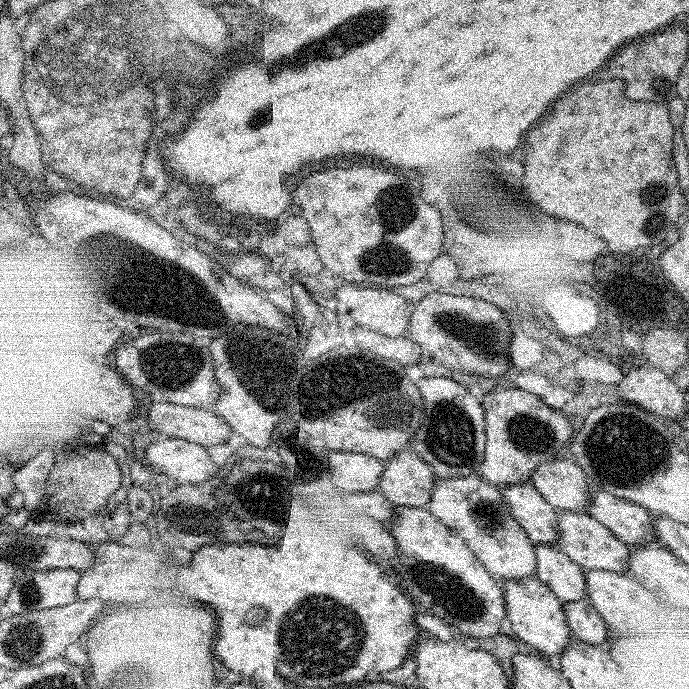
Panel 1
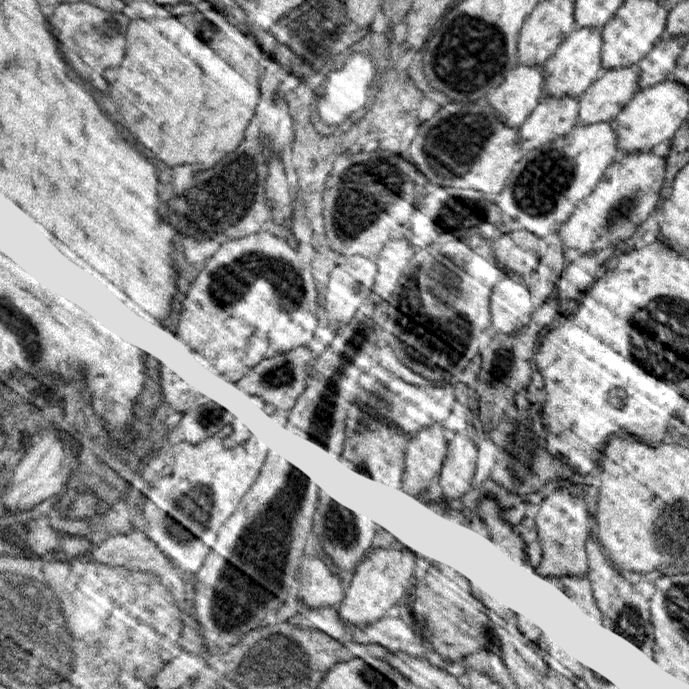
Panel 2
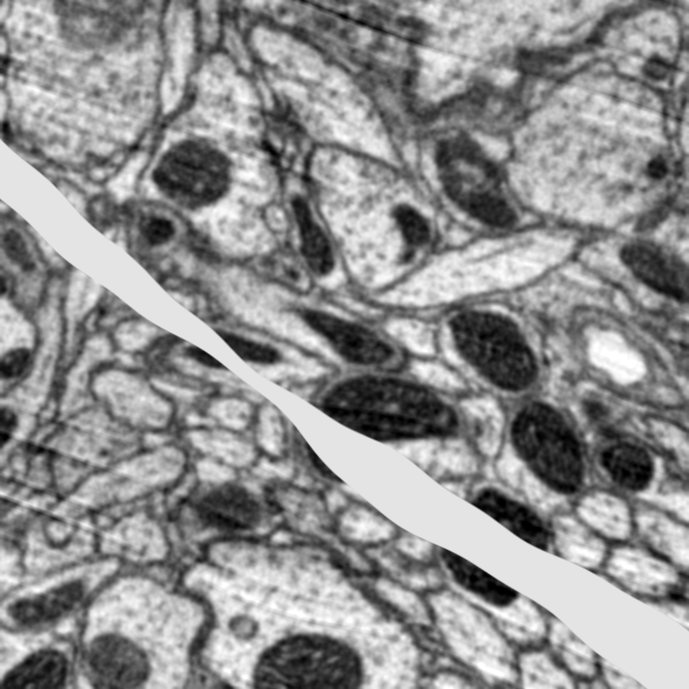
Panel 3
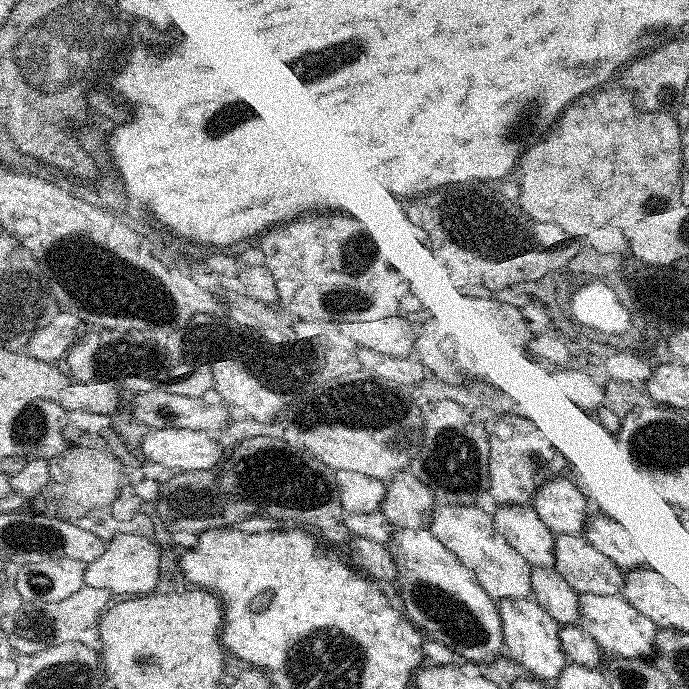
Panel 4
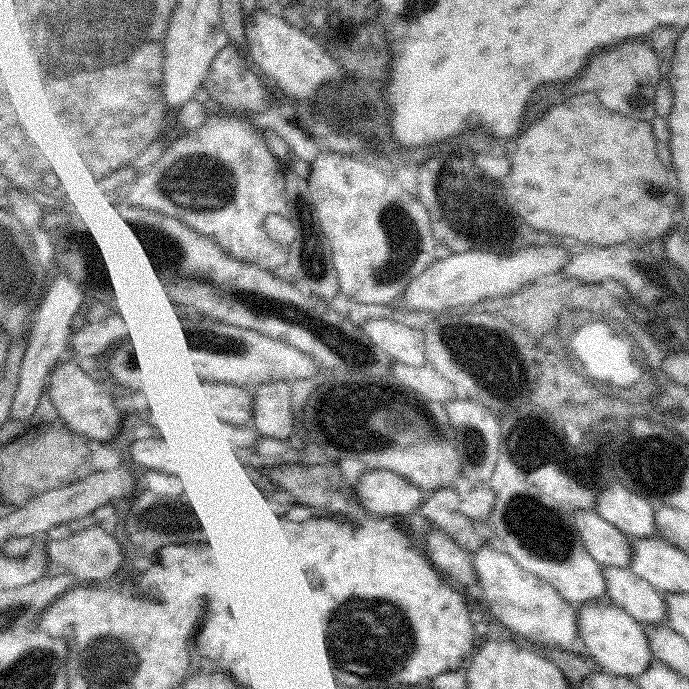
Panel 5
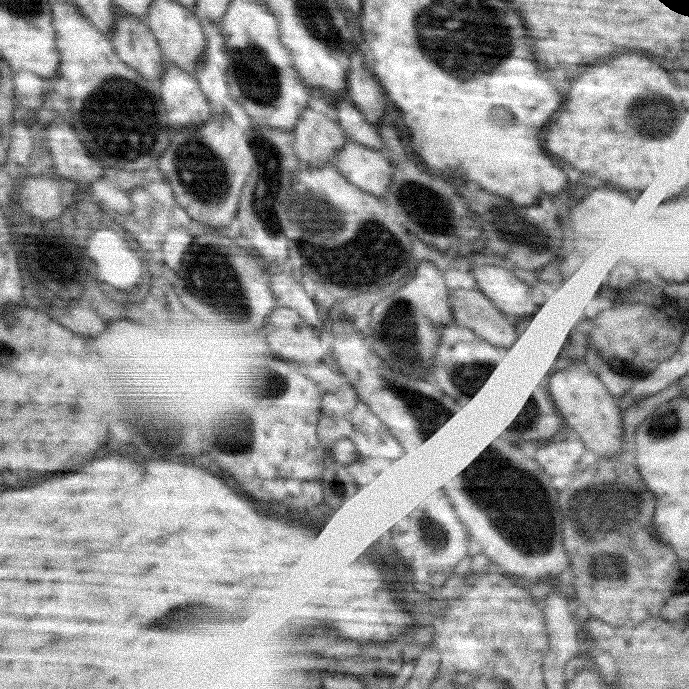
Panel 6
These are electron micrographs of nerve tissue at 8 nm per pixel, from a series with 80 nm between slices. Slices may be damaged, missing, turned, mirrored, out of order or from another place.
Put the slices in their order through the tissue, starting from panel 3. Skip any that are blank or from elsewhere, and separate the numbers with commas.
3, 5, 2, 6, 1, 4

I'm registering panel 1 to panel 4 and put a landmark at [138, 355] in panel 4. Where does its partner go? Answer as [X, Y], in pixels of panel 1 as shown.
[177, 354]

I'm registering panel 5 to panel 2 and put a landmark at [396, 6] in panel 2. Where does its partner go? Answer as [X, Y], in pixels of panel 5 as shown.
[668, 402]

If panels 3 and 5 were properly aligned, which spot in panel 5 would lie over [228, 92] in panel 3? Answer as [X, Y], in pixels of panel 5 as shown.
[235, 101]

